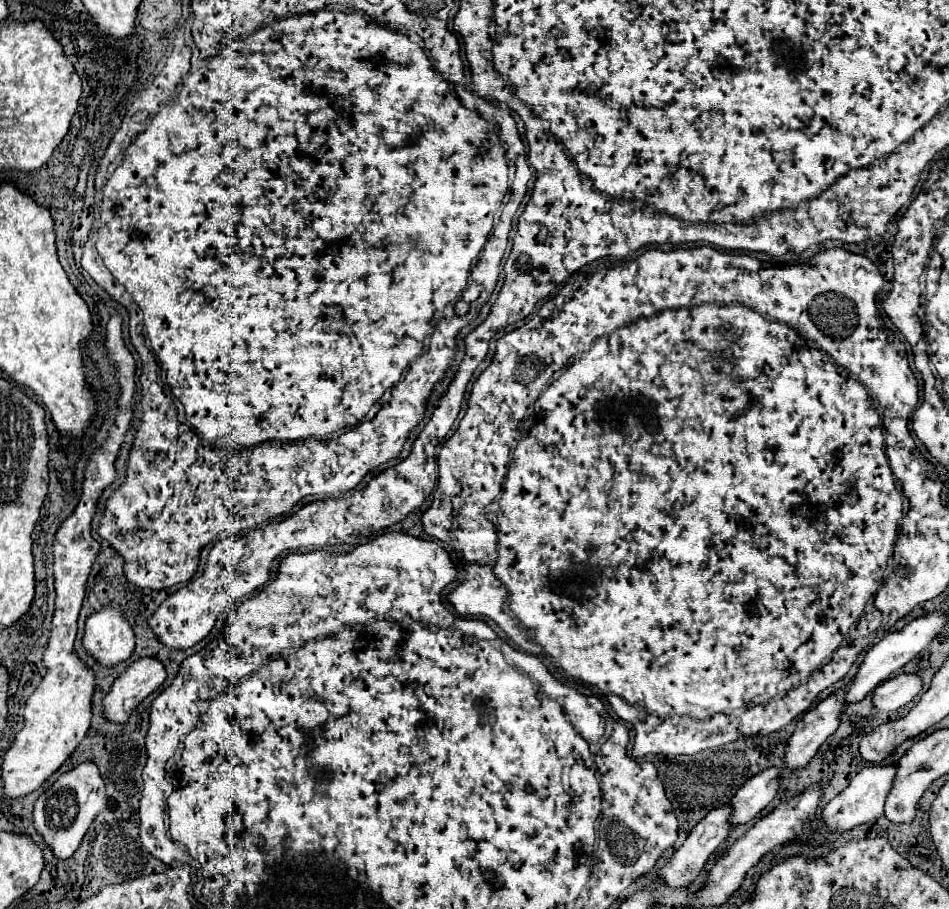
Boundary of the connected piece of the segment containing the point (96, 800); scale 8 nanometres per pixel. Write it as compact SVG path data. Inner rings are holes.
M87 760L73 770L61 774L53 786L49 786L43 796L37 798L33 808L33 820L37 826L37 832L43 834L45 842L53 848L53 854L61 860L69 858L81 844L85 832L89 830L93 818L107 808L107 790L105 782L99 774L99 768L95 762Z

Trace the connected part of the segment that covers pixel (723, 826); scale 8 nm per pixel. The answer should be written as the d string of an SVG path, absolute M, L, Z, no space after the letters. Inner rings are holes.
M723 804L719 808L713 808L701 822L697 822L697 826L689 832L687 840L683 842L683 846L661 868L661 876L667 880L669 886L673 886L673 888L687 886L687 884L691 884L699 876L699 872L705 868L709 856L727 840L729 830L733 828L731 822L729 822L729 816L731 816L731 804Z

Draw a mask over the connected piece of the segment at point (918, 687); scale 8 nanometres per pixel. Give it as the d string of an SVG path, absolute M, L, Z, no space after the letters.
M897 674L873 692L873 704L881 712L895 712L909 704L923 690L923 680L919 674Z

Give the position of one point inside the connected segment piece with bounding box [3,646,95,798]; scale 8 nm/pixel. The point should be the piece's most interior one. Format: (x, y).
(57, 715)

